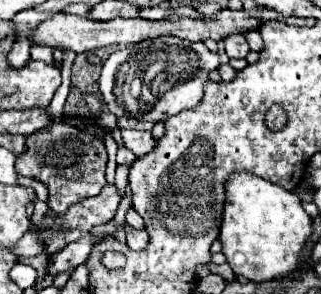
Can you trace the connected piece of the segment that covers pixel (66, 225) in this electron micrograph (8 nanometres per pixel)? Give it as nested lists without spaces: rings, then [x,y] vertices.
[[[105,184],[101,194],[81,200],[63,216],[45,216],[41,224],[41,238],[45,240],[49,254],[55,254],[69,242],[75,242],[93,226],[111,220],[119,208],[119,202],[119,188],[115,184]]]

